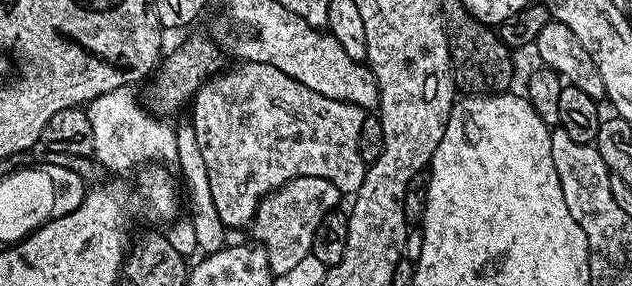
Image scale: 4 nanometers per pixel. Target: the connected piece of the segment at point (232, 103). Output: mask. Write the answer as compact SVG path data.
M244 61L235 66L231 73L222 73L211 81L210 78L203 80L192 98L197 142L208 169L217 214L227 230L242 229L245 225L247 228L262 198L297 177L328 179L344 195L357 193L368 168L360 155L362 108L347 101L328 99L304 87L304 83L296 83L296 79L284 75L284 71L268 67L268 63Z

